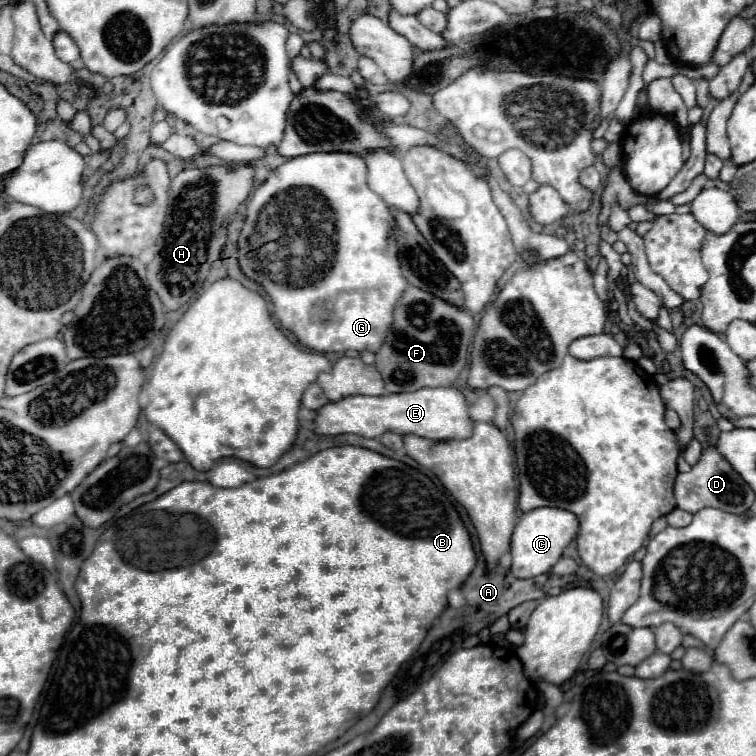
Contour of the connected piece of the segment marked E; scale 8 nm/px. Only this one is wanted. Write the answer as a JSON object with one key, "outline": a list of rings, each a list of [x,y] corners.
{"outline":[[[420,388],[416,392],[386,394],[386,396],[348,396],[338,402],[328,402],[316,410],[314,432],[322,436],[358,434],[364,438],[378,438],[384,432],[416,434],[430,440],[468,438],[472,434],[472,420],[468,416],[468,404],[456,388]]]}

